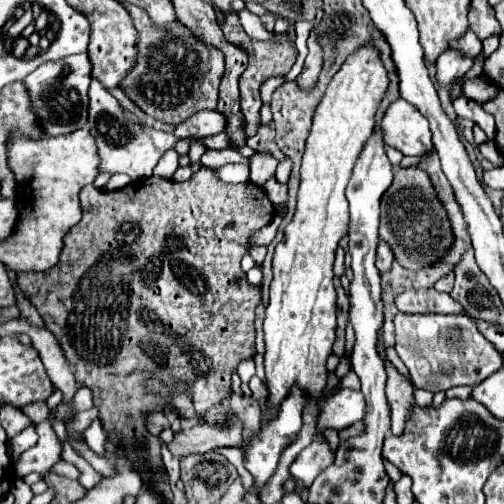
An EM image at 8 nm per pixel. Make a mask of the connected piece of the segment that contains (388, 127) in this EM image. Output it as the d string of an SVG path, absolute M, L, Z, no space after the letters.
M392 101L382 117L380 129L384 143L402 151L404 155L424 155L432 149L428 121L408 101Z

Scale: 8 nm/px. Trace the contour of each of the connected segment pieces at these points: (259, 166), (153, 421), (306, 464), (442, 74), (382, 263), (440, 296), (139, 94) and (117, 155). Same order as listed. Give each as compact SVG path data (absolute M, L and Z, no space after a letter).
M254 151L250 157L250 181L256 185L264 185L276 171L276 157L268 151Z
M154 411L154 413L149 413L146 416L146 429L148 429L150 433L158 435L158 431L166 425L166 421L170 423L170 419L166 414Z
M326 439L312 441L306 449L300 451L300 455L290 465L290 475L304 487L310 487L312 481L332 463L334 463L334 453L330 451L328 441Z
M448 49L438 57L436 61L436 81L440 87L446 87L454 83L461 75L464 75L472 68L474 59L462 57L456 49Z
M380 241L378 253L376 253L376 265L378 265L378 271L380 271L380 273L388 273L388 271L392 269L394 260L395 258L390 247L388 247L384 241Z
M436 289L406 291L396 297L396 307L402 313L442 313L442 315L462 313L462 315L468 315L456 299Z
M124 5L138 31L138 65L132 69L130 77L122 83L126 95L150 117L178 125L182 119L194 115L202 109L212 109L218 97L218 85L224 73L224 57L218 49L202 45L194 35L182 27L182 23L170 25L170 29L158 29L134 5Z
M98 79L90 83L90 107L88 107L88 127L96 139L98 155L102 157L102 171L108 173L126 173L132 179L152 177L152 169L162 159L162 155L176 147L180 141L176 135L158 131L154 127L138 123L138 117L124 109L110 91L100 85Z

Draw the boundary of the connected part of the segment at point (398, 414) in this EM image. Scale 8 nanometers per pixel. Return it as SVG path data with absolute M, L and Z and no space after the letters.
M386 365L388 383L386 383L386 397L392 405L392 433L398 435L404 429L406 417L410 415L410 405L414 405L414 389L408 377L398 373L392 365Z

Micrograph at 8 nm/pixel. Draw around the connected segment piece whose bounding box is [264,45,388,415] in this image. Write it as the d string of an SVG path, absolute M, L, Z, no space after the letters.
M364 45L358 53L354 53L354 57L346 59L342 69L332 77L326 95L322 97L314 113L312 131L306 141L306 151L302 157L296 213L288 223L288 227L284 229L284 239L276 245L274 263L272 263L274 277L270 283L270 305L266 309L266 319L264 319L264 341L266 341L264 365L268 355L266 385L270 391L268 405L272 407L268 415L274 415L274 407L286 397L292 385L304 387L312 395L318 395L322 391L322 385L326 385L326 377L328 377L326 359L332 353L334 331L336 331L336 291L332 283L334 279L332 263L338 241L348 233L348 221L350 221L346 185L350 181L350 173L360 157L366 139L374 131L374 115L386 87L388 87L388 75L384 65L380 63L378 51L372 45Z

